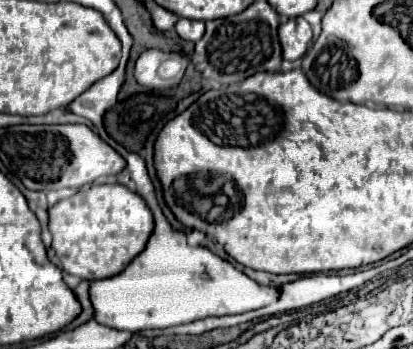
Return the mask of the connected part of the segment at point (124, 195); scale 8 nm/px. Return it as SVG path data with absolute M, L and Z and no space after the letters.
M93 185L49 207L49 231L63 271L95 281L117 275L145 249L153 231L153 217L145 201L125 185Z

